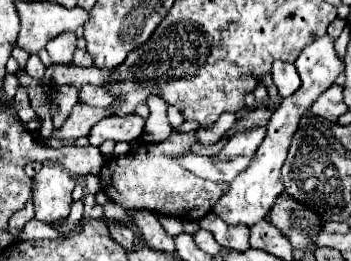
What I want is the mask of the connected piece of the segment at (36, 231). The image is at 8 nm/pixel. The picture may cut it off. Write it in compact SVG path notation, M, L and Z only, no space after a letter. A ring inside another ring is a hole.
M32 218L32 220L26 222L26 226L22 228L20 240L54 240L54 238L68 238L68 236L74 236L83 224L84 220L80 220L78 226L74 226L70 232L62 234L62 232L54 230L52 226L48 226L46 222L38 222L38 220Z

